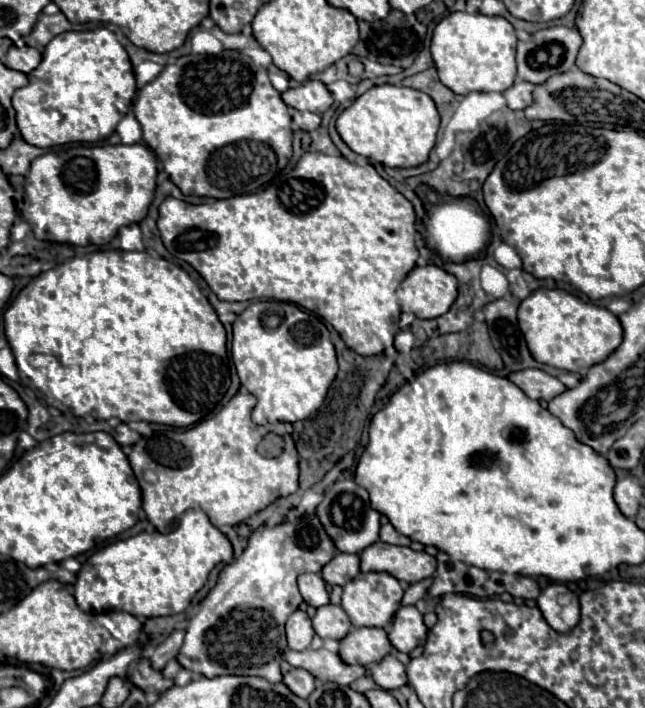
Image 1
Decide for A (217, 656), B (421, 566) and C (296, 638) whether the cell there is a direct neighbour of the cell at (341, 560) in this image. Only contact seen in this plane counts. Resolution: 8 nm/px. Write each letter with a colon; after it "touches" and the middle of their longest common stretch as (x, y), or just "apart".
A: touches (328, 563)
B: touches (360, 562)
C: apart

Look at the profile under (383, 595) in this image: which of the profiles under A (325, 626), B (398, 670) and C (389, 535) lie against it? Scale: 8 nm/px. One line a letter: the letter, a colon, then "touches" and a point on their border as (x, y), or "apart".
A: touches (347, 615)
B: apart
C: apart

